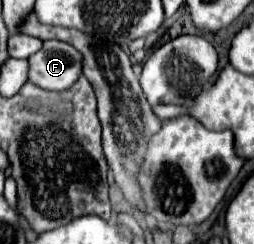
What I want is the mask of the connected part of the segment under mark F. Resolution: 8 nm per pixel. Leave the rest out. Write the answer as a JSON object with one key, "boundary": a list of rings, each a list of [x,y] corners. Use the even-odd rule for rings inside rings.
{"boundary":[[[45,40],[41,52],[27,58],[29,82],[45,90],[67,90],[83,72],[81,54],[67,42]]]}

